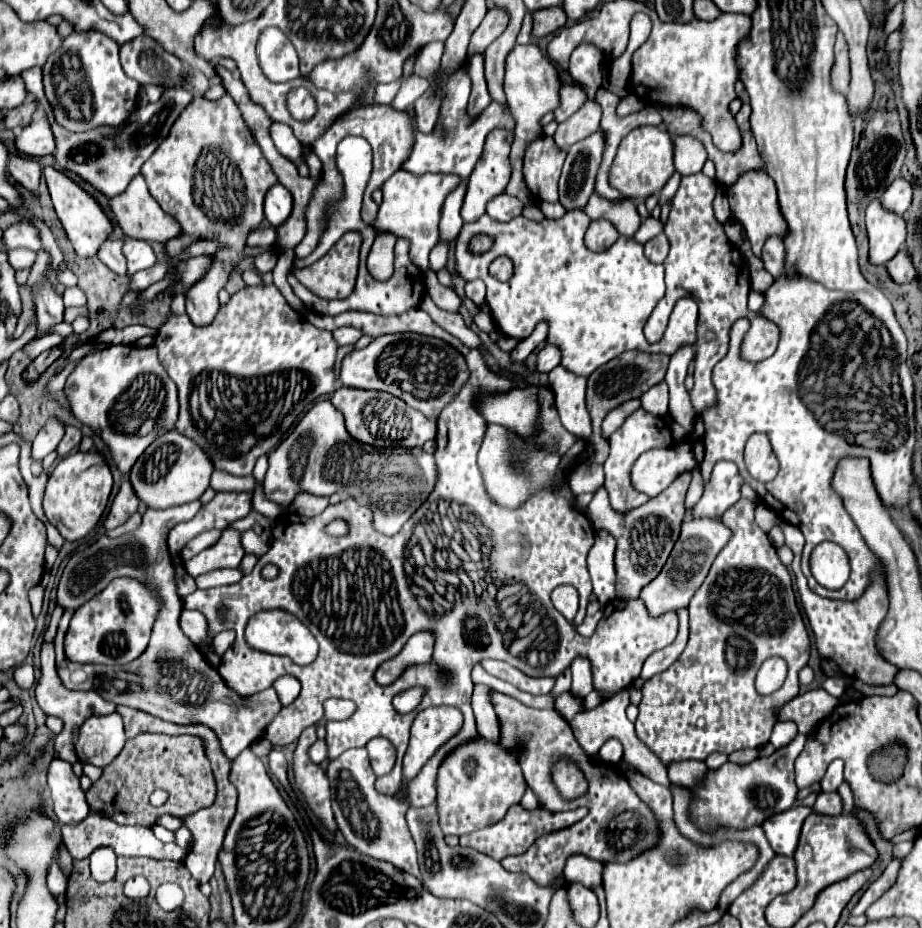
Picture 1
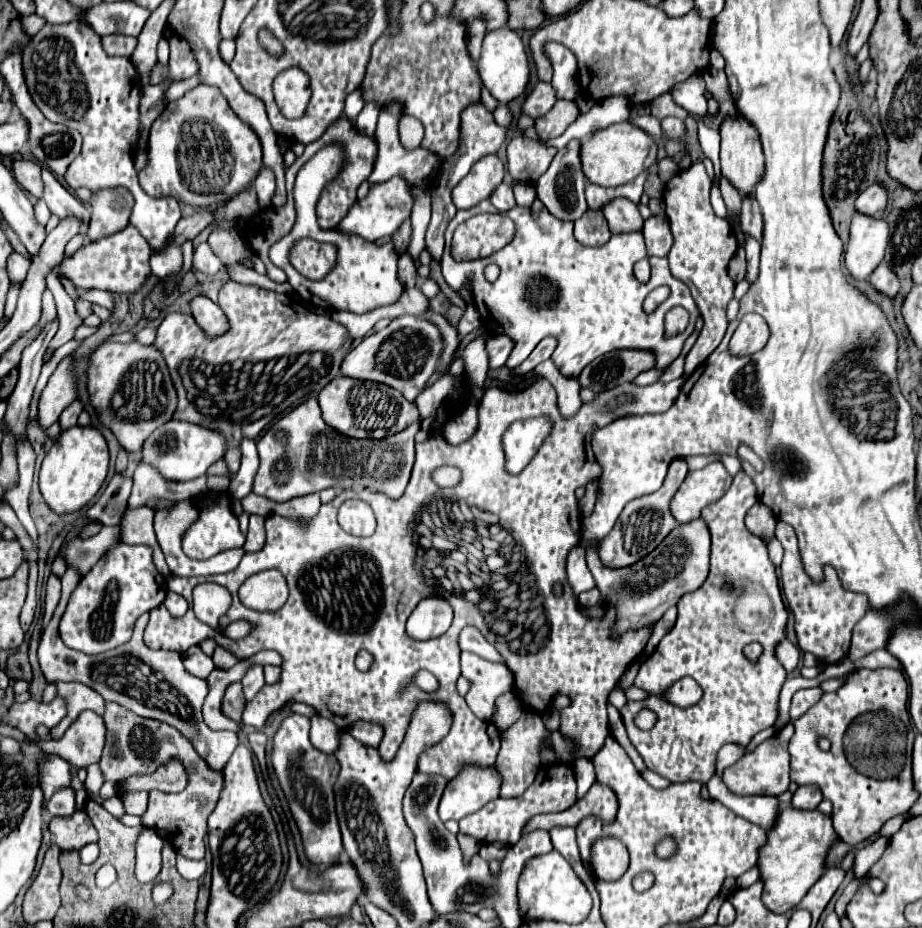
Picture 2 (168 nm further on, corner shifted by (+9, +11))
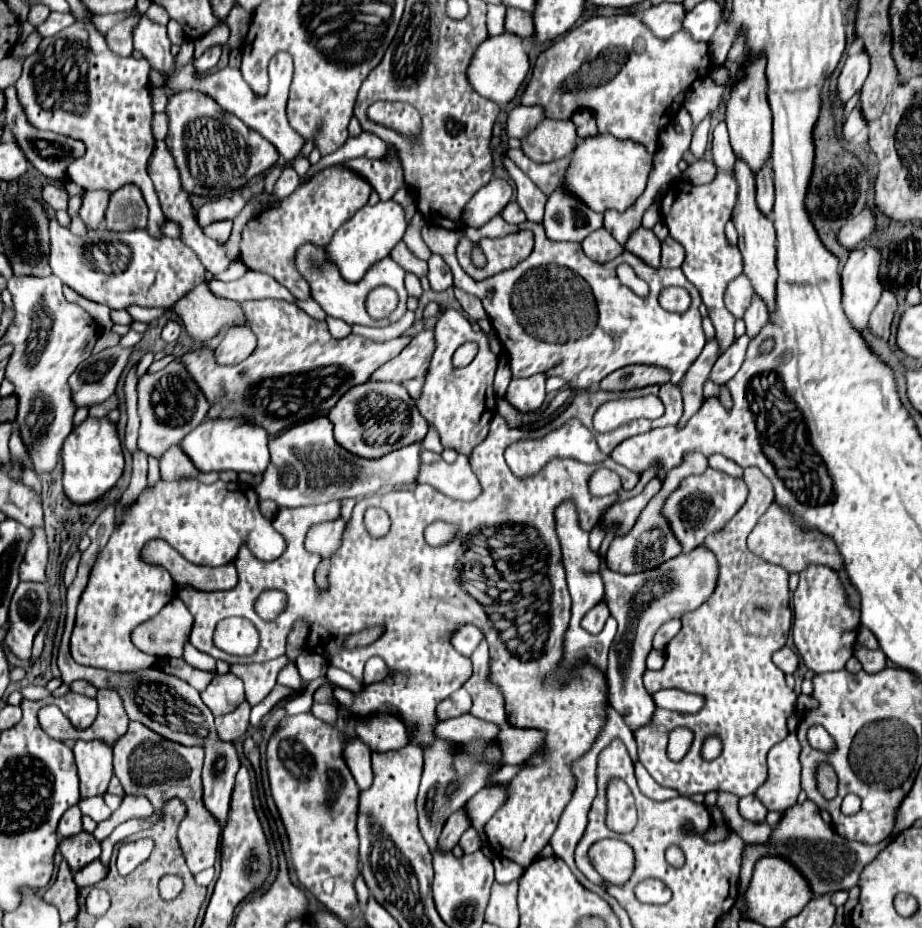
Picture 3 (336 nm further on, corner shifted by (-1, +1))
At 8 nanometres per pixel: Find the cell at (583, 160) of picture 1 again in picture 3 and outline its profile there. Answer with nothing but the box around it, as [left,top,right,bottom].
[544,187,602,243]

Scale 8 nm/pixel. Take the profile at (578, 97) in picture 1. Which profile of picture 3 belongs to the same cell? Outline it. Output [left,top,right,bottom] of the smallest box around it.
[506,107,542,139]

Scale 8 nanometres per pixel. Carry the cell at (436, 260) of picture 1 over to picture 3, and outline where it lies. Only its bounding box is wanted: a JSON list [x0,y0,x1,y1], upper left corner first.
[390,241,428,277]

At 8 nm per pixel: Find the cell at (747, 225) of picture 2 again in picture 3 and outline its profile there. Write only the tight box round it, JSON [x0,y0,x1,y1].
[756,161,774,215]

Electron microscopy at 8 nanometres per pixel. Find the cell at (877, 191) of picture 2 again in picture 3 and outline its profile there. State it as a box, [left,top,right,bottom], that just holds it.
[838,211,874,249]

